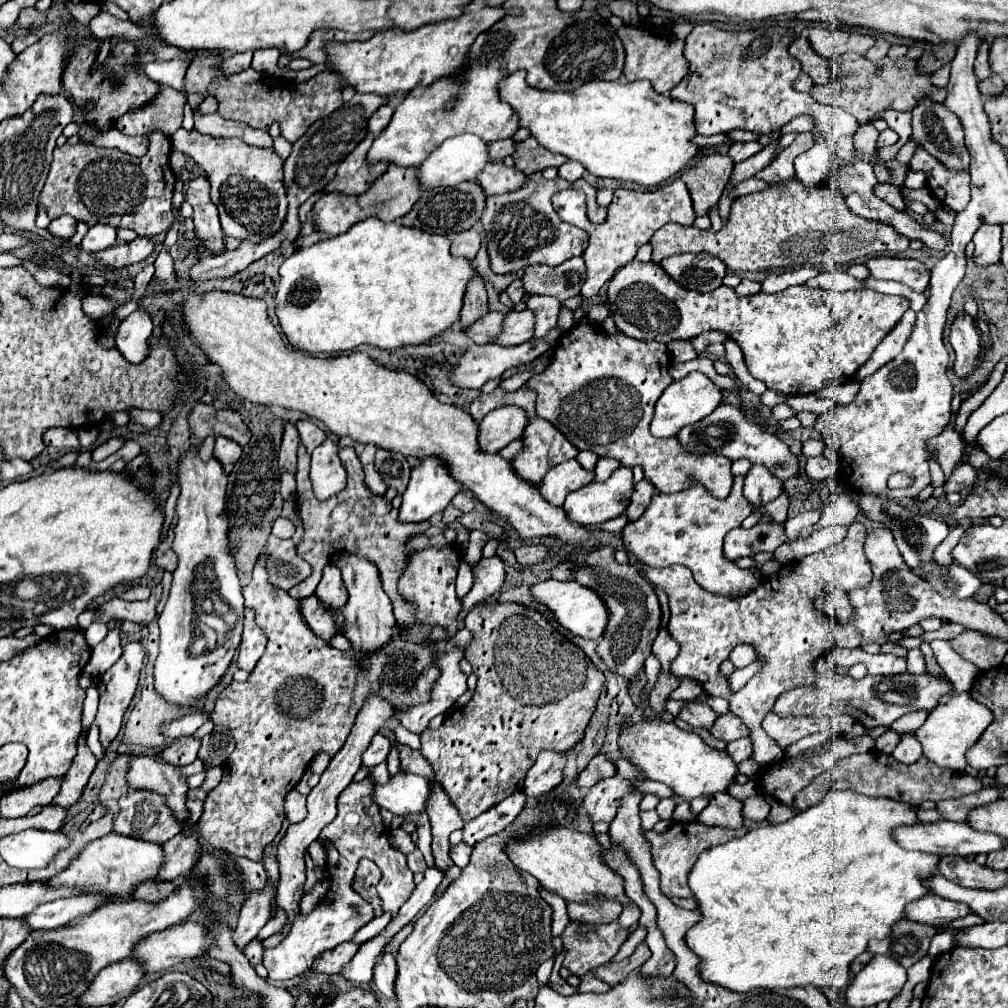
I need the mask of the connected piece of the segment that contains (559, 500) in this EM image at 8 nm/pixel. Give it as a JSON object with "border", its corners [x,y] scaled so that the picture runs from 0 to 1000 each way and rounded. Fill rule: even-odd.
{"border":[[[563,455],[552,463],[548,463],[538,477],[538,491],[548,501],[558,501],[562,491],[589,477],[589,467],[575,463],[571,455]]]}

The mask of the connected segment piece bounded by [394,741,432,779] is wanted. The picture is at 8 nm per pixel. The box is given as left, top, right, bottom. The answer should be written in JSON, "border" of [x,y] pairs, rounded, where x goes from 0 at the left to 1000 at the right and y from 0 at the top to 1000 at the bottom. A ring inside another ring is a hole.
{"border":[[[393,735],[391,741],[397,747],[397,757],[399,757],[399,763],[403,767],[413,767],[413,769],[421,769],[421,771],[429,773],[429,761],[425,759],[425,755],[421,755],[417,745],[411,745],[411,743],[403,741],[403,739],[399,739],[397,735]]]}

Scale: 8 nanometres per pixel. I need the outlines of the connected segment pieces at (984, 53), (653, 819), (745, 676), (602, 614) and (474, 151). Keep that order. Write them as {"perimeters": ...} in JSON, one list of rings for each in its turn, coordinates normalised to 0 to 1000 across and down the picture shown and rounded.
{"perimeters":[[[[974,41],[974,43],[972,43],[972,49],[970,49],[968,63],[966,63],[966,68],[968,68],[968,76],[970,76],[970,78],[978,78],[978,76],[982,74],[980,51],[982,51],[982,43],[980,43],[980,41]]],[[[637,805],[635,811],[637,811],[637,822],[639,822],[639,824],[647,824],[649,818],[657,814],[651,805]]],[[[756,654],[744,658],[744,660],[738,662],[738,664],[730,664],[730,666],[724,670],[724,684],[726,684],[726,686],[734,686],[734,684],[750,670],[750,666],[754,666],[754,662],[756,662]]],[[[542,574],[538,578],[532,578],[528,582],[528,590],[532,596],[540,598],[542,602],[546,602],[546,606],[552,610],[552,616],[562,622],[563,626],[567,626],[569,630],[581,632],[581,634],[597,634],[599,624],[603,620],[603,602],[599,598],[599,594],[585,582],[575,580],[573,576],[550,576],[550,574]]],[[[460,132],[442,138],[417,166],[415,166],[415,178],[421,184],[421,188],[431,188],[431,186],[448,186],[458,180],[470,180],[478,170],[480,164],[486,162],[486,152],[484,152],[484,142],[478,140],[470,132]]]]}

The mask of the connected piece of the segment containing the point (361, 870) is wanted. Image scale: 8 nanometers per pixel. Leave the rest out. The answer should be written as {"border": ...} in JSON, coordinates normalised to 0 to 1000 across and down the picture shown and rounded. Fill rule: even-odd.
{"border":[[[359,852],[355,862],[353,862],[353,886],[369,898],[371,908],[379,906],[377,890],[373,886],[373,876],[375,874],[377,874],[377,862],[367,852]]]}

